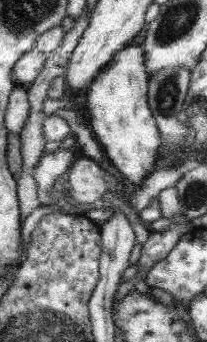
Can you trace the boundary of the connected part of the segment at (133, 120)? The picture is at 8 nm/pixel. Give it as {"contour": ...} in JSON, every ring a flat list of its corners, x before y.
{"contour":[[138,37,138,41,116,53,113,63,100,72,85,96,84,116,96,140,101,142,105,154,113,163,112,169,135,186,157,170,162,146,160,130,155,126,155,114,151,114,152,108,147,104,147,82,150,82,147,70,145,52]]}

